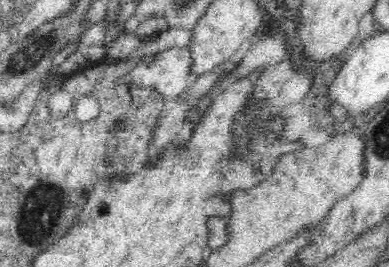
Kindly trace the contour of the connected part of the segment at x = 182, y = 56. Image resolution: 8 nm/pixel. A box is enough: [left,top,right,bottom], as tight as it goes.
[114,47,194,96]

